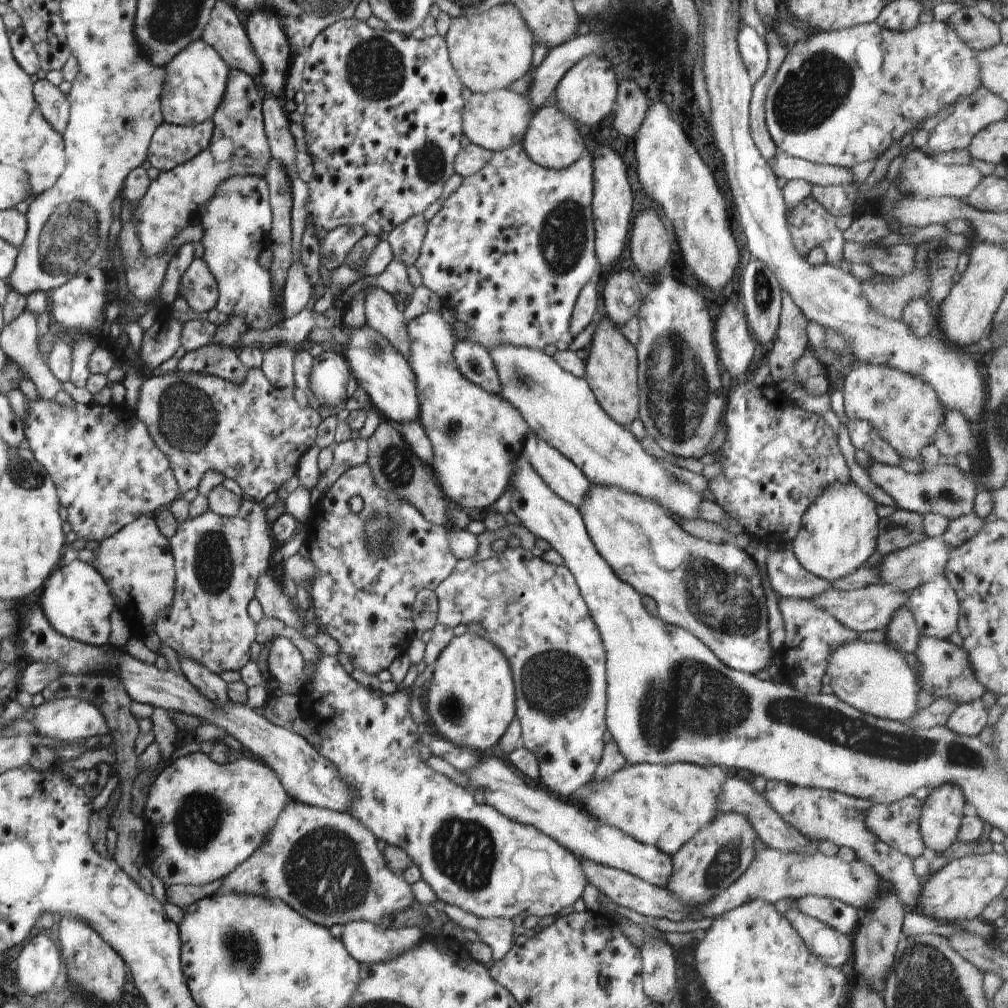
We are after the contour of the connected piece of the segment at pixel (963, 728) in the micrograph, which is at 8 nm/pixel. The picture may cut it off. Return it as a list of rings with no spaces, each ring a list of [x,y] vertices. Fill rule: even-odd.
[[[980,699],[958,704],[946,719],[946,726],[959,735],[978,737],[987,725],[988,708]]]

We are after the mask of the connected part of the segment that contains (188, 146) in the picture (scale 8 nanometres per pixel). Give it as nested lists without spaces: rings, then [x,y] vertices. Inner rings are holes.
[[[164,121],[151,138],[148,162],[156,170],[169,171],[192,160],[210,145],[213,128],[212,121],[186,126]]]

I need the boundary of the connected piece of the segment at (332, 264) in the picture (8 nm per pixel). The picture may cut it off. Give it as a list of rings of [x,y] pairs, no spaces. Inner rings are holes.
[[[342,225],[328,231],[322,240],[319,250],[320,265],[324,264],[326,270],[332,271],[345,264],[345,258],[350,249],[366,234],[363,226]]]

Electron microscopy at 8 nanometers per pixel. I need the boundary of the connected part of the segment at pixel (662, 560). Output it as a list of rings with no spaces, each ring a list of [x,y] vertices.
[[[590,483],[587,497],[583,505],[579,508],[582,515],[586,530],[596,547],[599,550],[599,555],[612,567],[616,576],[625,583],[628,583],[636,592],[642,596],[649,596],[654,600],[657,606],[657,616],[664,622],[671,625],[679,626],[699,638],[704,644],[720,659],[727,667],[734,668],[737,671],[748,674],[755,674],[759,670],[767,669],[772,657],[773,648],[769,645],[769,630],[767,627],[767,606],[764,591],[761,586],[760,574],[758,566],[751,556],[750,550],[744,550],[740,547],[731,544],[716,544],[704,539],[694,538],[691,534],[684,532],[682,527],[676,522],[676,519],[670,516],[658,501],[652,501],[649,498],[640,496],[638,493],[633,493],[618,487],[610,485],[597,485]]]

